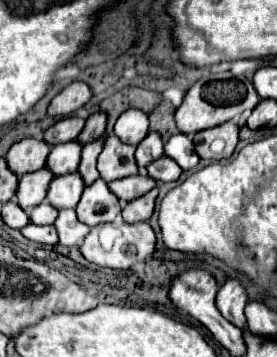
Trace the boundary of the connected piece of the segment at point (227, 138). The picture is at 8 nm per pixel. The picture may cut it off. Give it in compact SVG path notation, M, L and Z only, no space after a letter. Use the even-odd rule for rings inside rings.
M233 121L195 133L197 155L201 159L227 159L233 155L239 141L239 127Z

